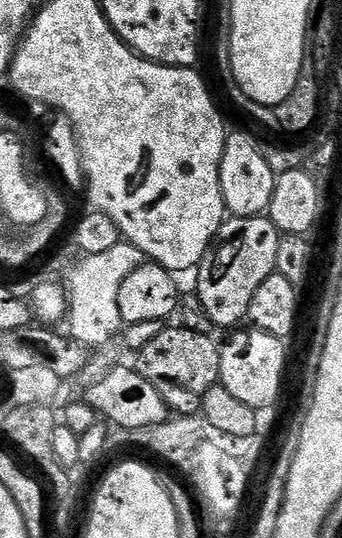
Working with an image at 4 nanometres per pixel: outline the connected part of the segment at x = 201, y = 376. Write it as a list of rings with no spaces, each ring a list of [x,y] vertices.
[[[183,325],[175,326],[165,326],[164,331],[158,333],[158,337],[154,337],[154,341],[150,341],[150,345],[135,352],[134,370],[142,377],[146,377],[146,381],[150,381],[150,385],[154,385],[154,389],[158,389],[162,401],[166,401],[169,412],[180,417],[192,417],[200,411],[206,393],[210,393],[210,389],[220,382],[220,347],[218,343],[215,343],[217,340],[211,335],[194,333]]]

